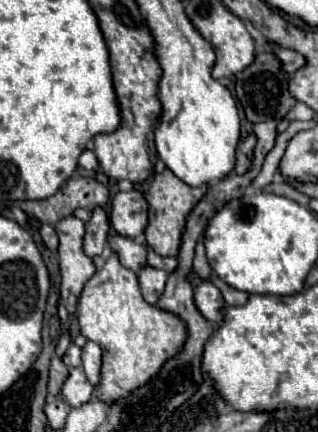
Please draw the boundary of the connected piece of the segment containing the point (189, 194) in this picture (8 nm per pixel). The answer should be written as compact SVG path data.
M166 170L164 174L156 174L150 182L148 192L144 194L148 204L150 204L150 222L146 226L146 242L148 246L158 254L158 256L178 256L180 250L180 242L182 242L182 232L184 232L184 224L188 214L192 212L192 208L202 200L202 196L206 194L206 186L200 188L192 188L188 184L184 184L180 178L176 178L170 170Z

